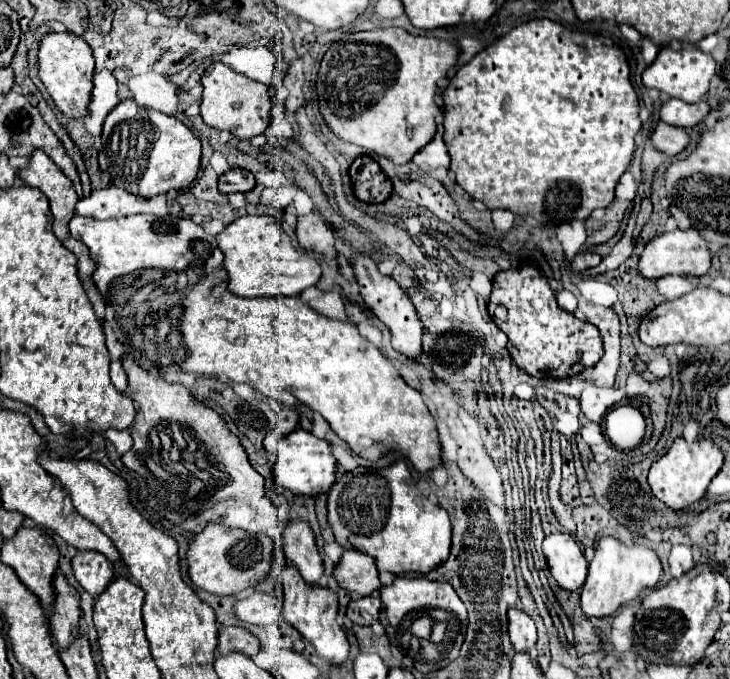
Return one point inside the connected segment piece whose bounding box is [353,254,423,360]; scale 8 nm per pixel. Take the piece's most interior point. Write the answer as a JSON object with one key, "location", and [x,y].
{"location":[382,294]}

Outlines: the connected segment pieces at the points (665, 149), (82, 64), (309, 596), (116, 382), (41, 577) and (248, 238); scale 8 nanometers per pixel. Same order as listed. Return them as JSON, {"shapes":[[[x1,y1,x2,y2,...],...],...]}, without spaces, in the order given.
{"shapes":[[[659,122,651,136,651,142,659,152,663,152,667,156,675,156,687,148,689,134,685,128,675,128,665,122]],[[47,32,39,42,39,78,51,94,57,108,69,118,83,118,89,112,91,88,93,88,93,50,73,32]],[[285,566,281,570,281,574,275,578,274,594,277,597,283,597,285,620,291,626,295,626,315,646,315,650,321,658,331,660,331,662,345,662,347,660,349,642,345,638,345,632,341,630,341,626,335,620,339,604,337,604,337,594,331,588,321,586,321,584,307,584,295,568]],[[113,360,111,362,111,380,113,380,113,386,119,392,127,390,127,374,125,374,125,370,121,366,121,360]],[[21,526,13,538,3,542,1,560,15,570,19,580,39,598,41,606,45,610,49,610,53,604,53,598,55,598,51,582,53,582,53,574,57,570,57,560,59,560,59,550,57,550,53,538,43,528,23,528]],[[241,216,233,220,221,234,217,244,225,256,223,268,227,272,227,290,241,298,259,296,299,296,305,288,317,284,321,276,319,264,291,246,291,240,281,232,280,222,271,216]]]}

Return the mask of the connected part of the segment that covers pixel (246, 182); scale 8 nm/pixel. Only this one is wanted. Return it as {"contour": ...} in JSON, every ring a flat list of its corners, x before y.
{"contour":[[231,168,219,178,219,192,231,194,231,192,249,192,255,188,255,176,249,170,243,168]]}

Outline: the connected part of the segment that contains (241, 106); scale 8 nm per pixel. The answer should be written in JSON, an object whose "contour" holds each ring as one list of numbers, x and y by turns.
{"contour":[[213,62,201,76,203,94,201,94,201,118,207,126,217,130,227,130,237,138,253,138,263,134,271,122,271,96,267,86,253,82,243,74,237,74,221,62]]}

